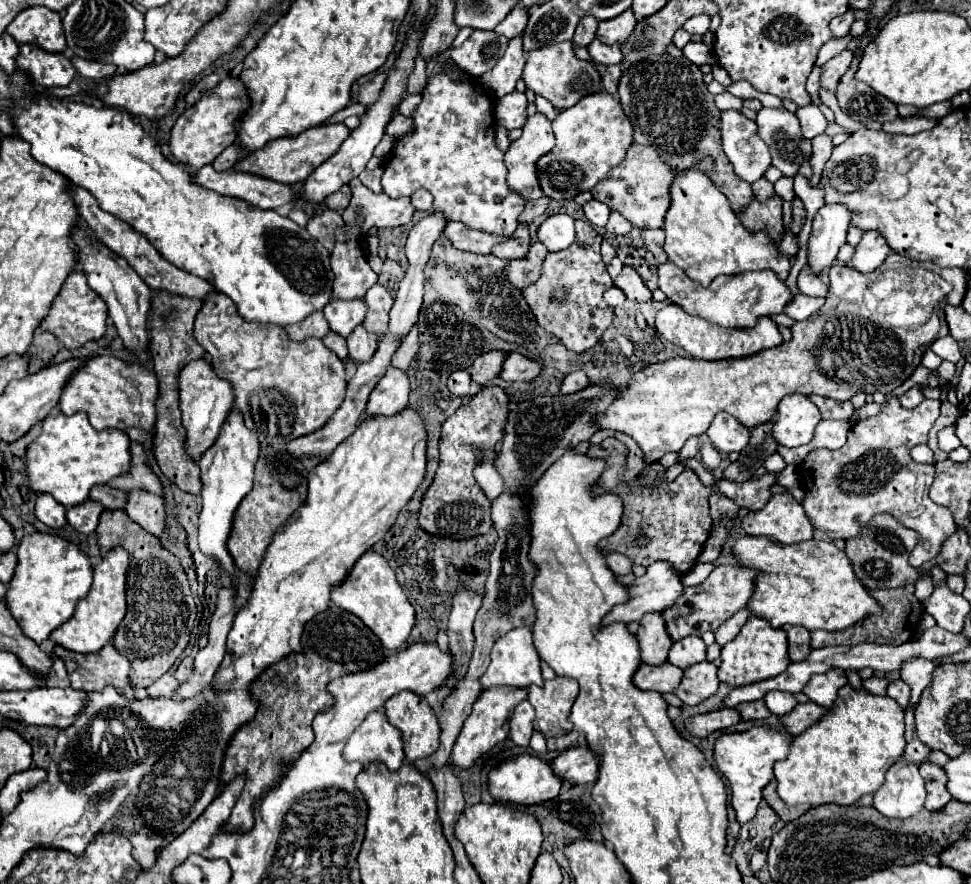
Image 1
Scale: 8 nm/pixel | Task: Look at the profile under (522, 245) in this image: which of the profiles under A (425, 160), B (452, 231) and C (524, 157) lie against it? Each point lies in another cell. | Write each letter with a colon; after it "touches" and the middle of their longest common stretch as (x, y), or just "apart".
A: touches (515, 229)
B: touches (500, 243)
C: apart

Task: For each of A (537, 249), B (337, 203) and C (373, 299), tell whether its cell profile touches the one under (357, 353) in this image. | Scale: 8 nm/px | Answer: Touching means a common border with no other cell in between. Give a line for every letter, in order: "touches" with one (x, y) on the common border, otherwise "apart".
A: apart
B: apart
C: touches (370, 332)

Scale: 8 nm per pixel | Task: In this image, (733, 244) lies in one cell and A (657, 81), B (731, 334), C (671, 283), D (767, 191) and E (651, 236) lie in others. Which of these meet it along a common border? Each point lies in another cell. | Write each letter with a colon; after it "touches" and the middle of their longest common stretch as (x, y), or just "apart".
A: touches (727, 198)
B: apart
C: touches (722, 274)
D: apart
E: touches (662, 245)

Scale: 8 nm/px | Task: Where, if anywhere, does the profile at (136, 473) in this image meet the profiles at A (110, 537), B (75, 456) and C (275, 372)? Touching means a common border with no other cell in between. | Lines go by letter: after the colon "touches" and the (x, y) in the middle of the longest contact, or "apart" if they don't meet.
A: apart
B: touches (130, 465)
C: apart

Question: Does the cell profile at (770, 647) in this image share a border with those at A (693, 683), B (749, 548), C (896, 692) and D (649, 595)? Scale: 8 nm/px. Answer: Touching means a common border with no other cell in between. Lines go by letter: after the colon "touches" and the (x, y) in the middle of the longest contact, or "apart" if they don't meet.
A: touches (718, 676)
B: touches (766, 621)
C: apart
D: apart

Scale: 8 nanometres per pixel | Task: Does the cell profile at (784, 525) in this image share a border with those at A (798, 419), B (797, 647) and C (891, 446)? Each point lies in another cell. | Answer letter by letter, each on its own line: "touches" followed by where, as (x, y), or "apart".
A: apart
B: apart
C: touches (807, 515)

